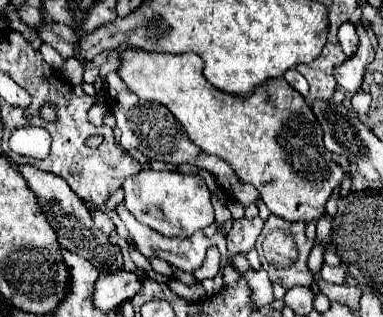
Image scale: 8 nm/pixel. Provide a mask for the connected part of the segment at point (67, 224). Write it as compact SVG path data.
M19 165L17 171L25 177L29 189L35 193L39 207L43 209L43 215L47 217L49 225L53 227L57 241L63 249L71 249L73 253L79 253L81 257L87 257L89 261L95 261L97 265L115 265L117 269L123 267L123 257L119 247L115 247L109 237L105 233L101 233L99 229L95 229L93 221L91 221L91 213L87 213L85 203L81 201L81 197L77 197L71 187L67 185L67 181L55 173L45 173L39 171L33 165Z

